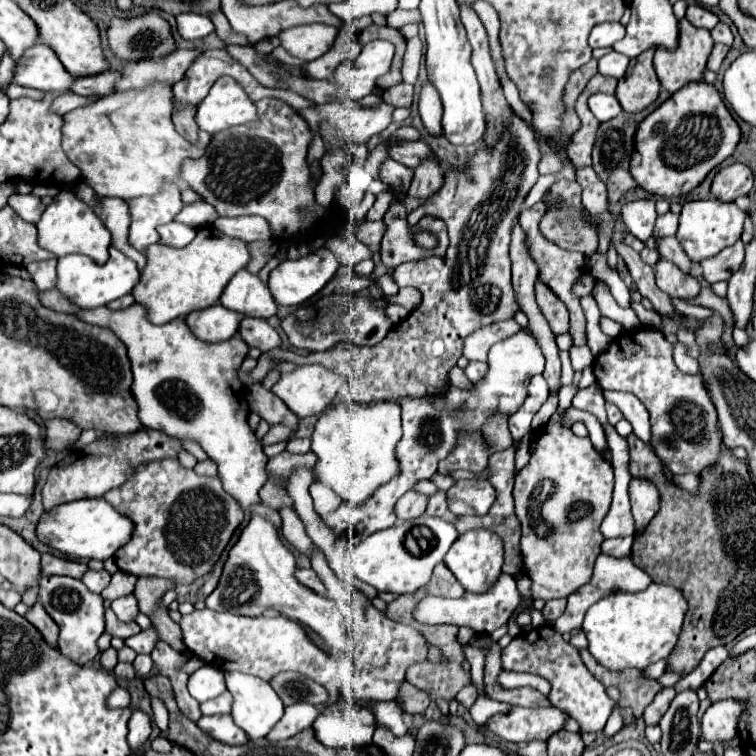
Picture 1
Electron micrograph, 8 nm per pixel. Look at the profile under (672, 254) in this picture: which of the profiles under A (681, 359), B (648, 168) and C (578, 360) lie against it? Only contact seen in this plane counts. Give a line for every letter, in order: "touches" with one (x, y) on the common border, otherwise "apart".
A: apart
B: apart
C: apart

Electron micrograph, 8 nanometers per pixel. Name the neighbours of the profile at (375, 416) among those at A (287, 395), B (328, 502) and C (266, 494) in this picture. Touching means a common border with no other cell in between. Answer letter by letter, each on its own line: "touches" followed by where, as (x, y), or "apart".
A: touches (325, 408)
B: touches (330, 488)
C: touches (316, 460)

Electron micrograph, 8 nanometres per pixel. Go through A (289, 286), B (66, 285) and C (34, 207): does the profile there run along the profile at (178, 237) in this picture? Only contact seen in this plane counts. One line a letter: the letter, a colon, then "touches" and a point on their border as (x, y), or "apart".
A: apart
B: apart
C: apart

